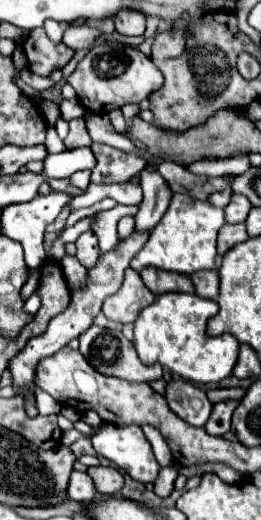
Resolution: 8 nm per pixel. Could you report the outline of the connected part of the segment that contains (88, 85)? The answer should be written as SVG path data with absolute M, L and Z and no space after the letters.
M105 42L89 48L85 58L77 64L75 72L67 78L67 82L75 88L79 102L89 112L105 112L105 106L121 108L123 104L139 104L141 100L145 100L147 94L161 88L163 74L141 50L133 46Z

